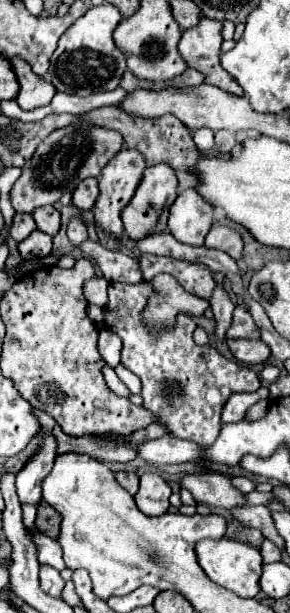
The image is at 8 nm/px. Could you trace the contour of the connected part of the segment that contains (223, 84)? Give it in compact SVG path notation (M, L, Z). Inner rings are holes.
M203 17L197 27L183 31L183 37L179 41L179 53L185 59L187 67L203 73L207 85L215 85L231 95L243 95L243 89L229 73L225 73L219 63L223 43L222 28L221 21L211 21Z

